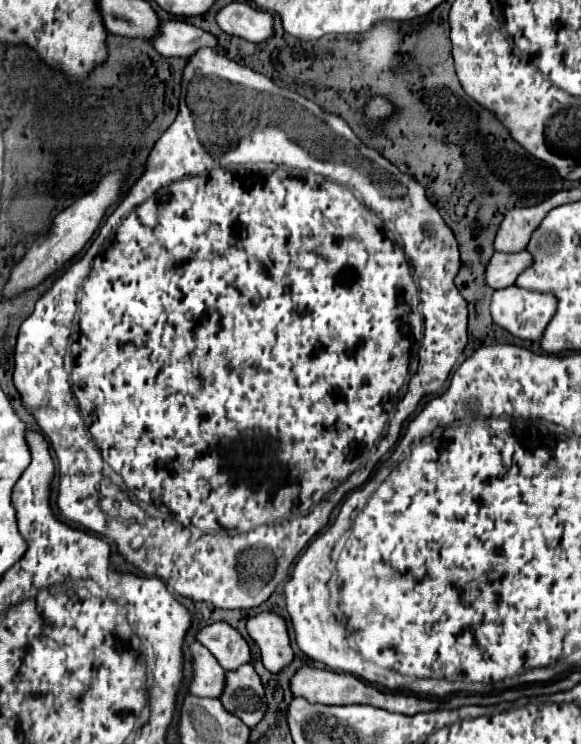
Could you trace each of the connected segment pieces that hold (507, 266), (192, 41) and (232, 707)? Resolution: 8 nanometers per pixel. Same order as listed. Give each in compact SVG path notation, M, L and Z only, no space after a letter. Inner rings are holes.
M529 251L519 253L495 253L487 265L487 283L493 289L509 287L517 281L517 277L533 263Z
M167 21L161 23L161 31L151 45L165 57L189 59L203 47L217 49L217 37L185 21Z
M245 665L237 671L227 673L221 703L225 705L227 711L241 717L247 727L255 727L265 717L267 711L265 689L253 665Z

